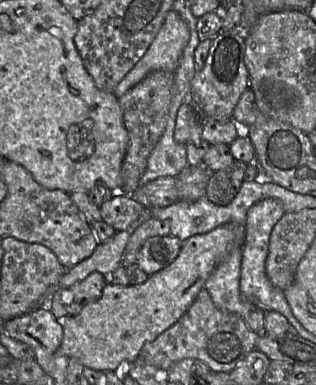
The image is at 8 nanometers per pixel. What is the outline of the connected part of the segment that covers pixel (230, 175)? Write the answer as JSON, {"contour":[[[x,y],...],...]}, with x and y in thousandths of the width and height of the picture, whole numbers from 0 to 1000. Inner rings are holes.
{"contour":[[[737,416],[715,439],[668,447],[649,496],[655,517],[687,535],[722,532],[769,473],[778,434],[778,423]]]}

